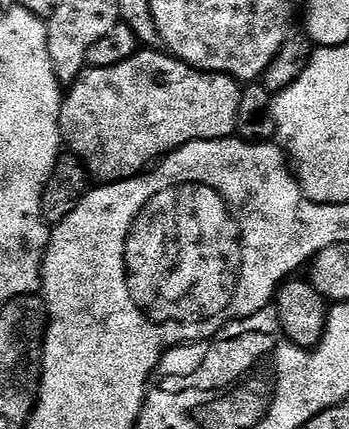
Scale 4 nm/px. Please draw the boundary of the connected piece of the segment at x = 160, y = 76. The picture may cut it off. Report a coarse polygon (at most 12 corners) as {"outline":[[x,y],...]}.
{"outline":[[161,49],[64,92],[64,146],[98,184],[228,139],[243,87]]}

